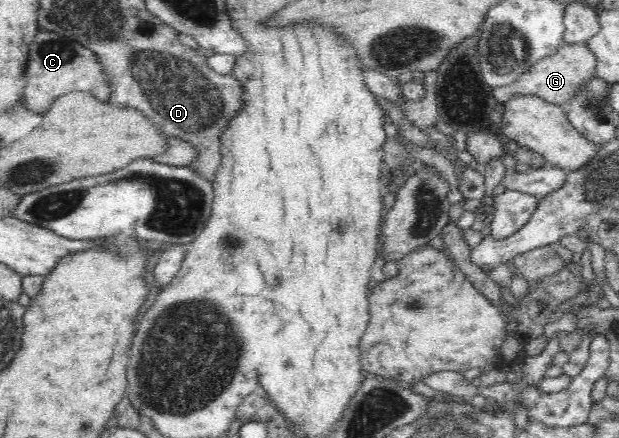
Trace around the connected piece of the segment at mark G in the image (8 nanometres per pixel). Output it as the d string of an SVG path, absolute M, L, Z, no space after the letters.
M586 43L563 44L551 56L545 57L529 67L515 82L507 86L493 88L493 96L499 104L505 104L513 96L524 94L525 96L538 96L545 102L563 106L577 92L579 87L584 86L585 81L596 76L596 64L596 56L587 48Z

